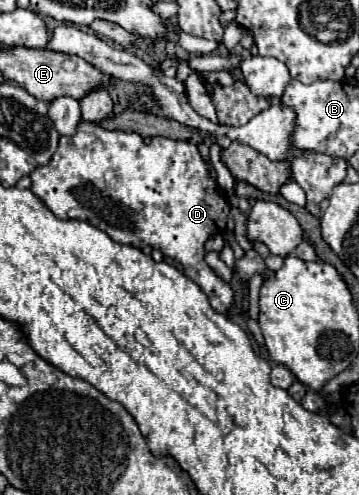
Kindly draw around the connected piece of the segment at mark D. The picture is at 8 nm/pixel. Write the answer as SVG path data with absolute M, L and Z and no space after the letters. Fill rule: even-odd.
M80 121L78 129L70 137L60 137L58 149L46 165L36 167L30 173L32 193L58 217L58 219L82 219L108 233L110 239L122 245L132 245L142 249L152 245L162 251L164 257L172 257L182 263L186 275L194 279L198 287L208 295L210 305L216 311L226 313L232 305L234 293L206 263L204 263L204 243L212 233L224 231L230 203L224 199L224 193L216 181L216 171L212 161L206 161L194 143L174 141L166 137L154 137L152 143L144 143L138 133L108 131L96 123ZM114 169L118 173L118 187L110 187L106 181L106 171Z

